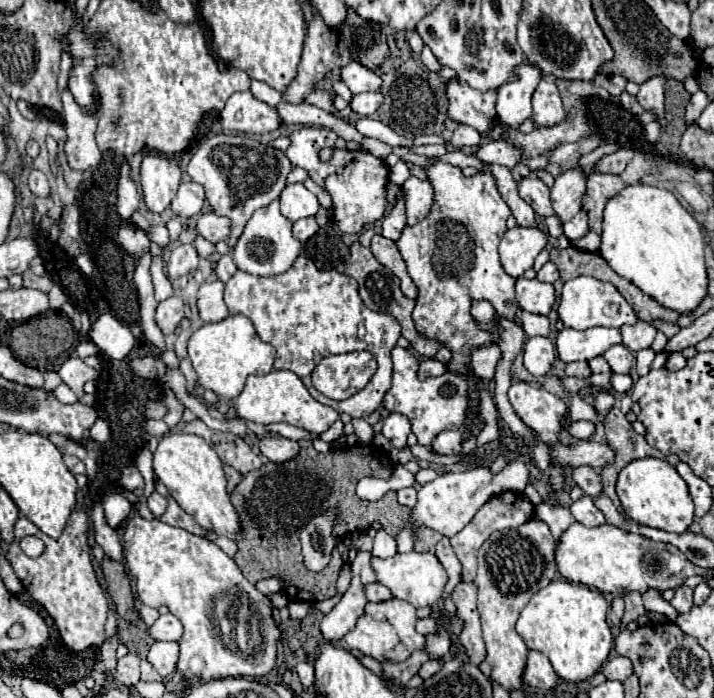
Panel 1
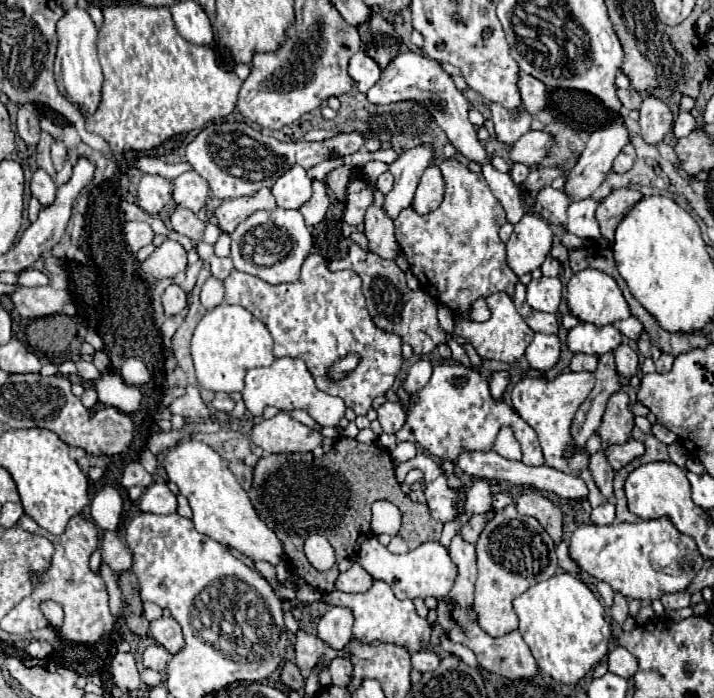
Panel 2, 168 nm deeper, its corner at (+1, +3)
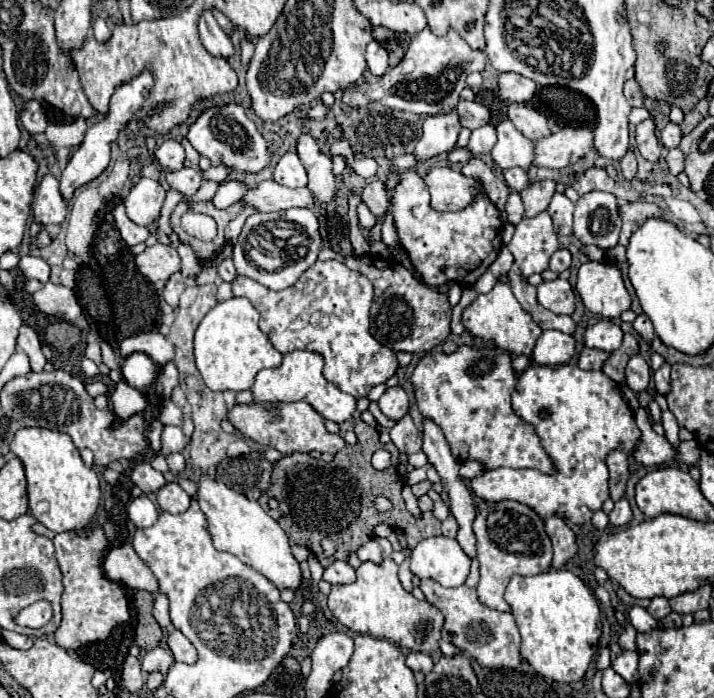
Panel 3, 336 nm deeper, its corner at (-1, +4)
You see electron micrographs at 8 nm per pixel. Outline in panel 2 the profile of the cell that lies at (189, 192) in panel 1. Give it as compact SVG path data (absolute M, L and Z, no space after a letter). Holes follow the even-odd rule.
M189 170L173 180L173 198L179 206L193 210L195 214L203 208L209 196L209 184L195 170Z

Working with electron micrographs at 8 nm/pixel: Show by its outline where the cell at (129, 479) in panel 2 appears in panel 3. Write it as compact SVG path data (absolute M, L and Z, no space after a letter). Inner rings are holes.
M147 461L143 463L137 463L131 471L131 481L145 493L145 495L153 495L155 491L159 491L163 485L165 485L165 477L155 471Z

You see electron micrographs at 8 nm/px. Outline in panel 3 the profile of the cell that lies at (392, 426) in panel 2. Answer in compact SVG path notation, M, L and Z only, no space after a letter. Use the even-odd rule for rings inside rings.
M389 387L383 397L379 399L379 409L391 419L391 421L399 421L407 409L409 409L409 401L407 401L407 393L401 387Z

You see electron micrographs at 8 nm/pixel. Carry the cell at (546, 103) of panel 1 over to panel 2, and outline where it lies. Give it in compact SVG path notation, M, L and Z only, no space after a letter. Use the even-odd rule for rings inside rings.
M519 74L519 80L517 80L517 86L519 86L519 94L521 94L521 100L523 100L523 106L529 114L537 114L539 110L543 110L547 106L547 100L549 100L549 92L545 88L545 84L529 74Z

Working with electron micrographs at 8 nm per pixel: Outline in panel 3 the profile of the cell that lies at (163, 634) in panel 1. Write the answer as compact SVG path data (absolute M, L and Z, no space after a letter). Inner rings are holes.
M169 627L167 633L167 645L175 655L175 661L183 661L183 663L195 663L197 661L197 651L191 645L191 641L175 627Z

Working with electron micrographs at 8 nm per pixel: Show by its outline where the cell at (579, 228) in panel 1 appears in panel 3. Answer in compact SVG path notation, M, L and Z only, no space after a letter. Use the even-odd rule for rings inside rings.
M591 191L575 203L573 235L581 243L611 249L619 241L621 219L617 213L617 197L611 193Z

